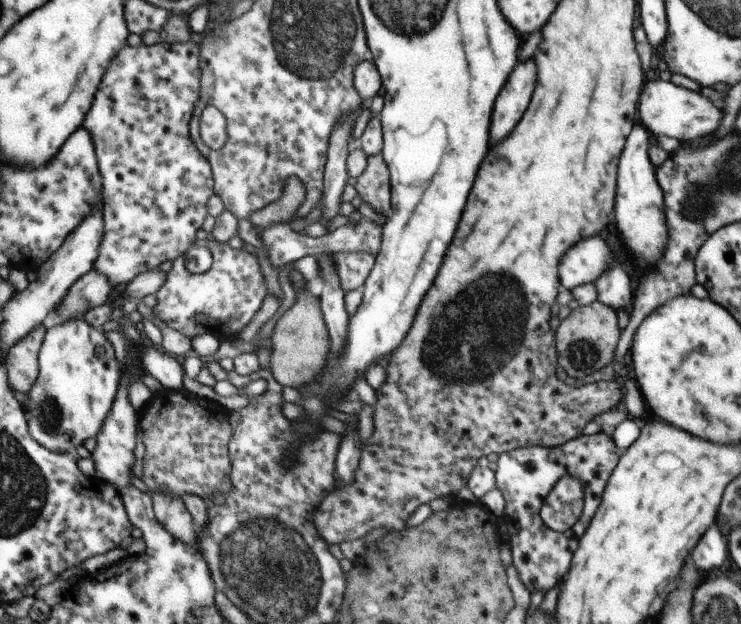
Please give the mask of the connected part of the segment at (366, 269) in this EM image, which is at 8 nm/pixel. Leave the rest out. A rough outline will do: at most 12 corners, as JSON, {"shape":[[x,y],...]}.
{"shape":[[333,253],[331,261],[347,292],[365,284],[376,256]]}

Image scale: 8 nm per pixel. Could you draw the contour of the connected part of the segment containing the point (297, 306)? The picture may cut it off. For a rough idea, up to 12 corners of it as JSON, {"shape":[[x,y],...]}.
{"shape":[[308,290],[274,325],[269,369],[300,389],[321,374],[331,339]]}

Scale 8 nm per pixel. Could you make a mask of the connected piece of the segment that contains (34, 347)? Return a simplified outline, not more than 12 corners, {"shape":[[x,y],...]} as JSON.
{"shape":[[42,324],[16,343],[6,362],[10,385],[27,394],[38,382]]}

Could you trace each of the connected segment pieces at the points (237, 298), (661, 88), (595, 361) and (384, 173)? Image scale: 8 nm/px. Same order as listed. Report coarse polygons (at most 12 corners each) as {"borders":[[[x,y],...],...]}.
{"borders":[[[209,237],[173,260],[153,316],[189,339],[234,338],[269,294],[257,256]],[[650,80],[637,104],[651,134],[681,143],[714,134],[722,109]],[[596,300],[555,331],[557,364],[584,380],[613,365],[617,312]],[[383,154],[369,156],[355,191],[385,218],[391,178]]]}

